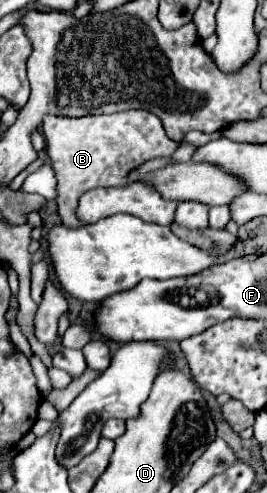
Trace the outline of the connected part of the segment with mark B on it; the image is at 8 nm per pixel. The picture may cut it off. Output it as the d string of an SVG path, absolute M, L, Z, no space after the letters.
M130 109L112 115L88 115L80 119L70 117L44 117L42 131L48 143L48 157L58 179L58 215L68 227L86 225L76 217L78 199L96 187L126 185L126 175L154 157L170 157L176 143L170 141L160 125L160 119L142 109Z

